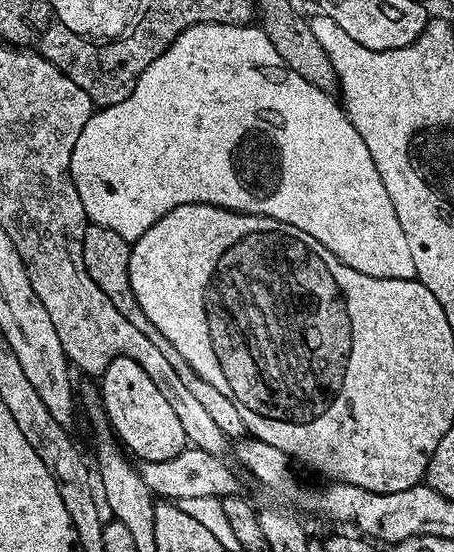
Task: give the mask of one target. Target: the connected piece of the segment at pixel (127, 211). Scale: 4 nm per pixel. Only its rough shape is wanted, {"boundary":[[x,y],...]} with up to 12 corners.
{"boundary":[[199,22],[74,144],[87,221],[176,206],[415,278],[358,128]]}

